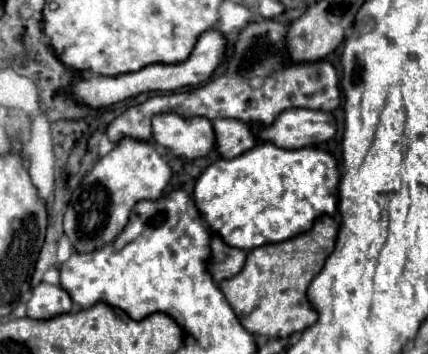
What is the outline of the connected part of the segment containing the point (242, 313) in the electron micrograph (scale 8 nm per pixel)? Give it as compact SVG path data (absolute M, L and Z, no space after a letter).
M324 214L308 232L286 242L266 244L248 252L242 272L220 284L224 296L246 330L256 336L288 338L294 332L310 328L318 320L318 312L308 300L308 286L322 270L326 258L334 252L338 228L338 220Z

